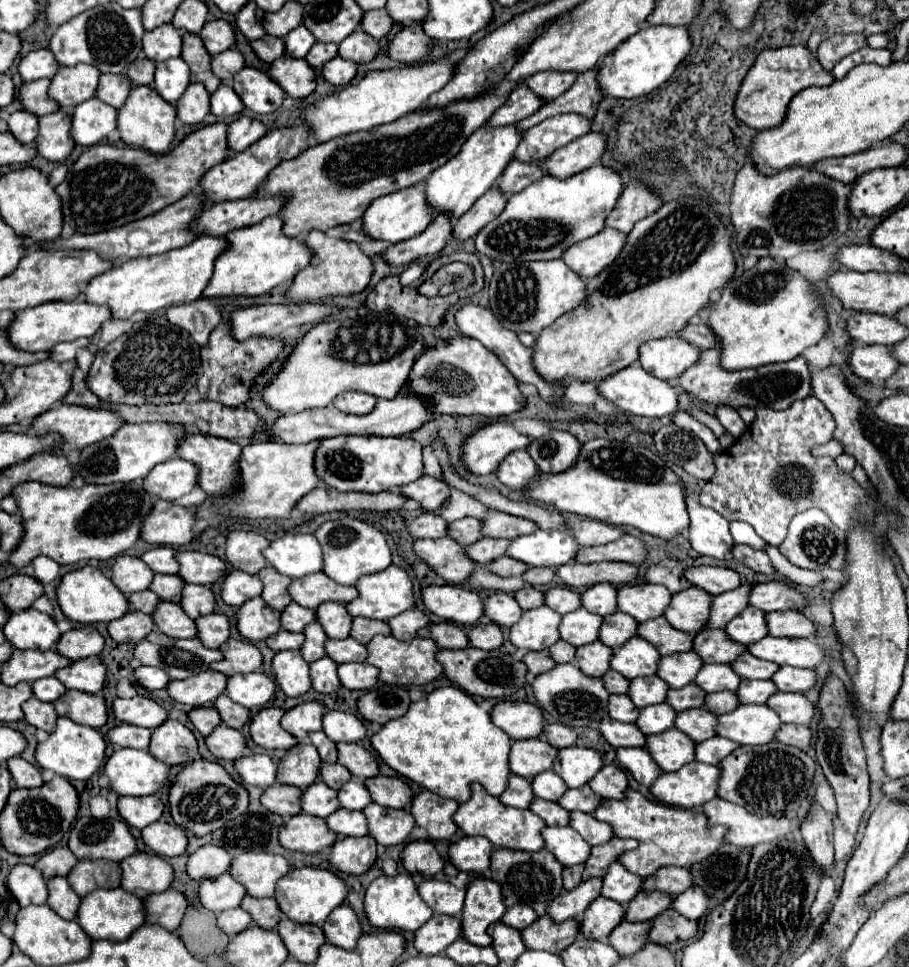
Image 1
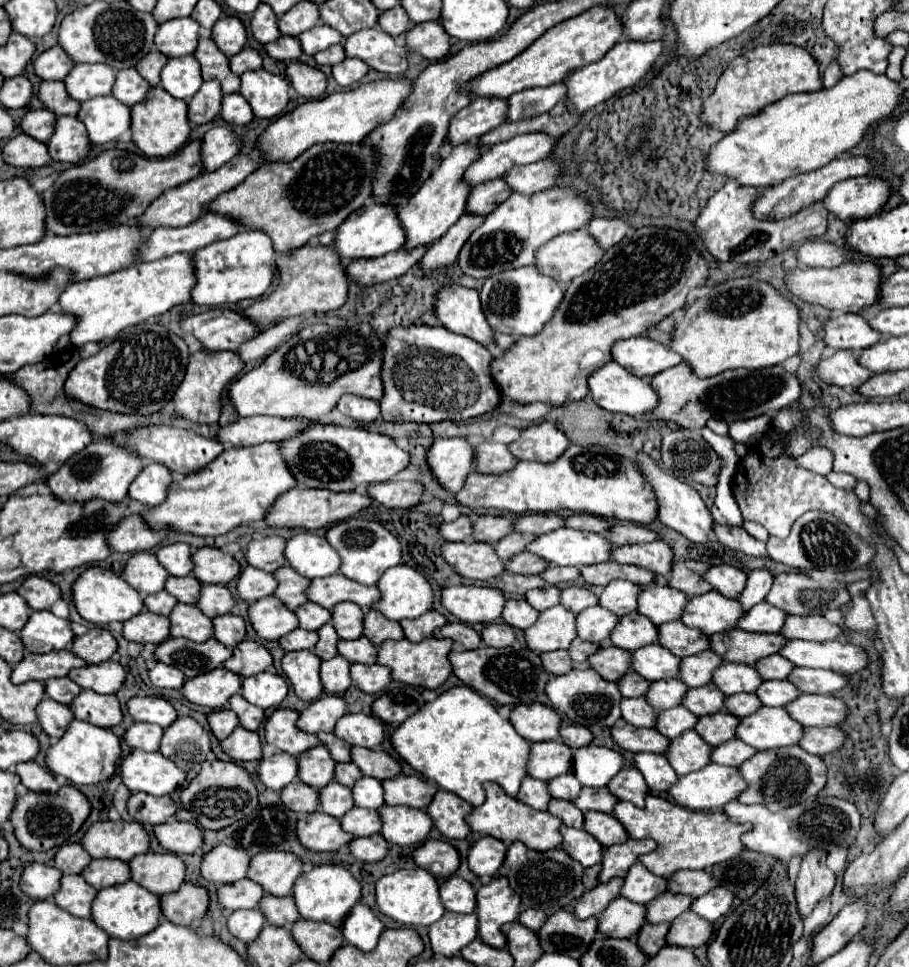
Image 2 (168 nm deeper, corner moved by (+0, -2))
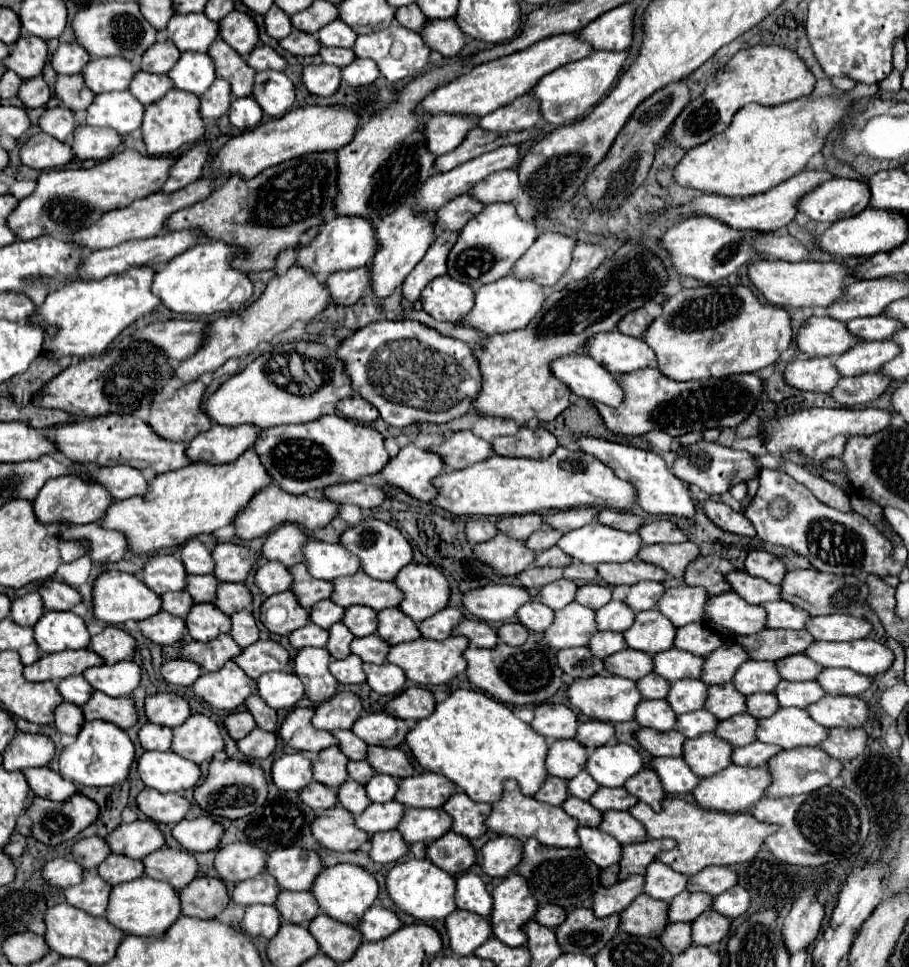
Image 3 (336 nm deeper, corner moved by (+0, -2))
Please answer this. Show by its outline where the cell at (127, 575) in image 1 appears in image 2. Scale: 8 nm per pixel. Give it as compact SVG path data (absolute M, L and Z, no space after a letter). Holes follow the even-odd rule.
M136 552L126 562L122 576L144 598L164 588L168 572L156 562L156 556L152 552Z

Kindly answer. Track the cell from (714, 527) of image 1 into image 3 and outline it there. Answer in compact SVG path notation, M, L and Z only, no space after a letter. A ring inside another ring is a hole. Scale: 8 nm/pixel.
M580 436L580 438L576 438L576 444L578 444L578 450L592 454L602 464L612 468L618 478L628 480L636 488L636 500L644 512L662 514L662 516L666 516L666 514L668 516L684 516L684 518L694 516L694 502L692 502L690 492L684 488L682 480L678 480L668 470L666 462L658 454L634 448L634 446L626 446L626 444L616 444L616 442L592 438L592 436Z

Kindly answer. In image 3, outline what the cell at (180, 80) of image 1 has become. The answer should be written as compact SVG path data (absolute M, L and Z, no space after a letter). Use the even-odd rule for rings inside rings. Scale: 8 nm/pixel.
M182 52L178 64L168 72L174 86L196 96L202 96L210 84L216 80L216 70L212 58L200 52Z

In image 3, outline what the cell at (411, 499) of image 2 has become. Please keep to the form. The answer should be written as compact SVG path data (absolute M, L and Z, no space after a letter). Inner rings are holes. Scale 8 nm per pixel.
M346 482L340 486L328 486L320 492L320 496L336 504L356 504L360 508L376 508L386 498L378 486L364 482Z

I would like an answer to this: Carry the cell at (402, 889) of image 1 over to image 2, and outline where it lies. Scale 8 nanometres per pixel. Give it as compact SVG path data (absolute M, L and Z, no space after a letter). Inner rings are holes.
M424 868L396 870L392 874L382 876L376 882L376 904L384 916L406 926L430 926L446 912L438 896L438 880Z

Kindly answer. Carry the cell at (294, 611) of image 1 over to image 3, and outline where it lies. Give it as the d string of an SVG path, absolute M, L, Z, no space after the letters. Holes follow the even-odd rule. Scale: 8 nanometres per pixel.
M324 600L324 602L318 602L316 606L310 608L310 620L314 624L318 624L320 628L328 630L332 624L336 624L344 618L344 612L346 612L346 608L334 604L332 600Z

